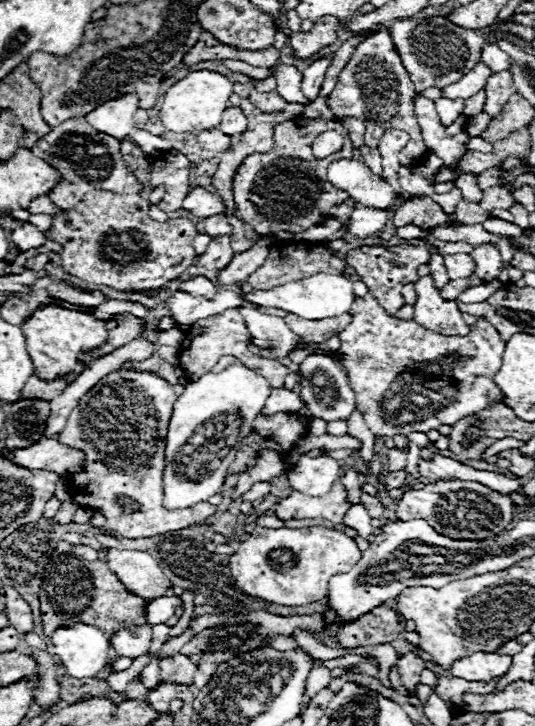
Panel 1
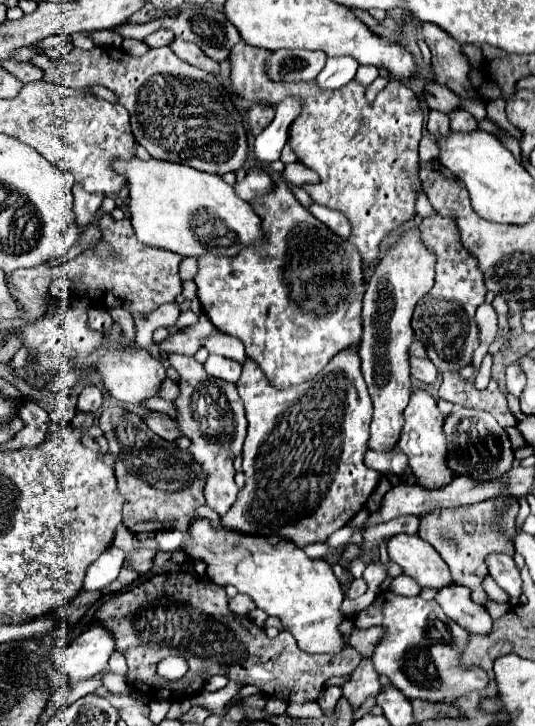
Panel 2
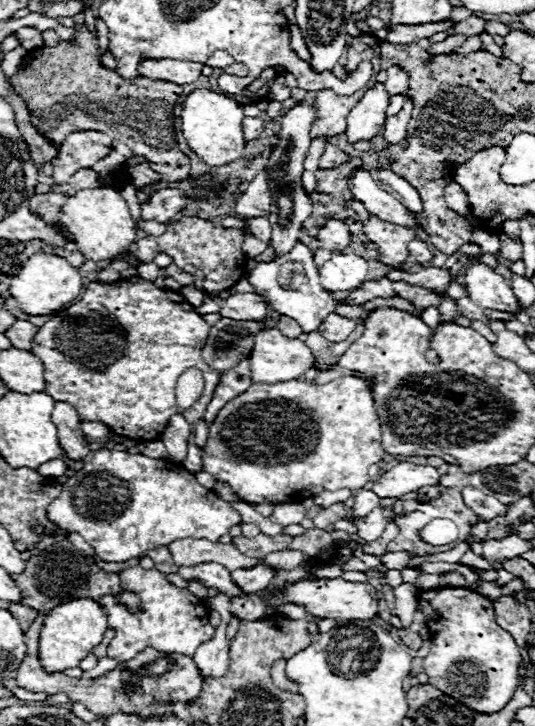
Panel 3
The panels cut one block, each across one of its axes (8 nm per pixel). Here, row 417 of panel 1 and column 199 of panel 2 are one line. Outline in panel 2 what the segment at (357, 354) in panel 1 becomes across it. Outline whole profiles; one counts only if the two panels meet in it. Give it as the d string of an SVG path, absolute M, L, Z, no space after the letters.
M168 354L170 366L178 370L180 380L180 394L172 402L176 416L174 422L178 424L178 430L190 438L190 448L188 452L200 466L204 466L206 472L206 486L204 486L204 496L208 506L224 516L228 508L234 504L238 486L234 482L236 470L234 470L234 458L242 452L242 442L246 436L246 418L244 418L244 406L238 396L236 384L212 378L210 374L204 372L204 366L196 362L194 358L180 356L180 354Z

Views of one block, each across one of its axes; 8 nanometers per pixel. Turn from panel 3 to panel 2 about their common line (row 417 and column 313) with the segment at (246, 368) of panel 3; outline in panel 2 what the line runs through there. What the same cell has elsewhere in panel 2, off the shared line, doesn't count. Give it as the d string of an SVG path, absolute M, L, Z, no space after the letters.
M310 204L308 206L308 212L318 218L324 226L328 226L334 234L338 234L340 238L348 238L350 236L350 224L348 220L344 218L344 214L340 214L338 210L332 210L332 208L324 208L324 206L318 206L318 204Z

